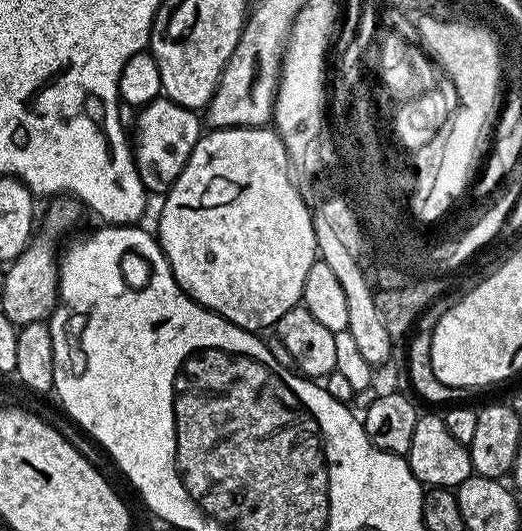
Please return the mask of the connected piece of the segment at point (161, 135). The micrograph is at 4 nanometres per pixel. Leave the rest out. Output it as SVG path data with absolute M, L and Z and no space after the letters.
M166 97L145 104L138 112L133 124L133 158L139 169L141 181L148 192L170 191L197 145L201 134L199 123L201 127L201 119L196 112L177 105Z

